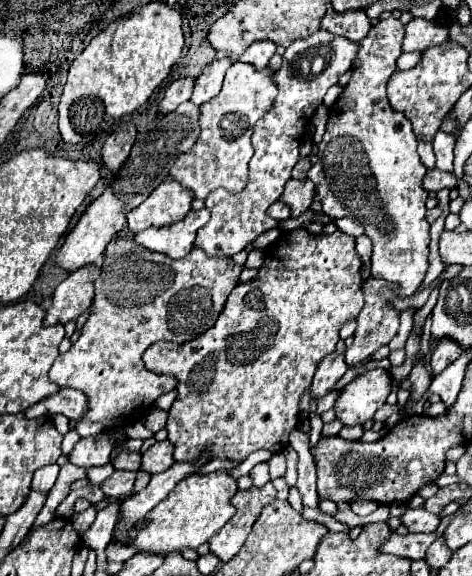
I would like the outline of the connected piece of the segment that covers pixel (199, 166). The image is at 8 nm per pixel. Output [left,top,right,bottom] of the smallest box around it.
[169,62,275,200]

